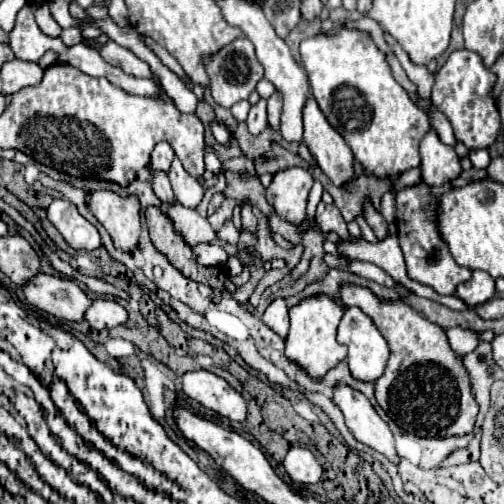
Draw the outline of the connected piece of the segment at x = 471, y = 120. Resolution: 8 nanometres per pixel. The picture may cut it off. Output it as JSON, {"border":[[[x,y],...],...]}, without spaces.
{"border":[[[470,50],[452,52],[446,64],[436,72],[432,102],[450,120],[456,140],[466,148],[488,148],[500,132],[500,114],[490,98],[494,80],[494,74],[482,64],[482,58]]]}

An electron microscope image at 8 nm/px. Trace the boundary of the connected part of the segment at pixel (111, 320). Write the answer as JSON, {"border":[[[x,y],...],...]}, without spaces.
{"border":[[[98,298],[86,312],[86,322],[96,330],[110,330],[122,326],[128,320],[128,312],[114,300]]]}

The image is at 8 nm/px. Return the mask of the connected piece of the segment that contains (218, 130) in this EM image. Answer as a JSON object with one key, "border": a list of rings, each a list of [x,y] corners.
{"border":[[[212,120],[210,126],[212,126],[214,138],[216,138],[222,146],[230,146],[230,140],[234,138],[234,132],[230,130],[230,126],[228,126],[226,122],[220,122],[220,120]]]}

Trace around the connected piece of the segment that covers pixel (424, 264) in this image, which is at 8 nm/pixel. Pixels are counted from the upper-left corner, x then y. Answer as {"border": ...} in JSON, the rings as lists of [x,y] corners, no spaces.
{"border":[[[424,182],[412,188],[404,188],[402,192],[396,194],[396,224],[398,224],[400,248],[404,252],[408,276],[412,280],[428,284],[440,294],[454,294],[456,284],[466,282],[470,278],[472,270],[468,270],[466,266],[458,266],[452,254],[448,252],[448,246],[438,236],[430,188]]]}

